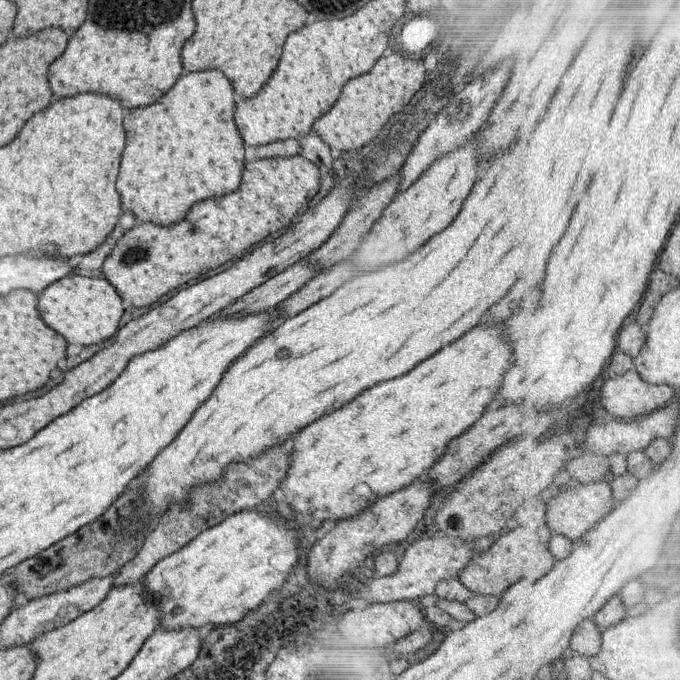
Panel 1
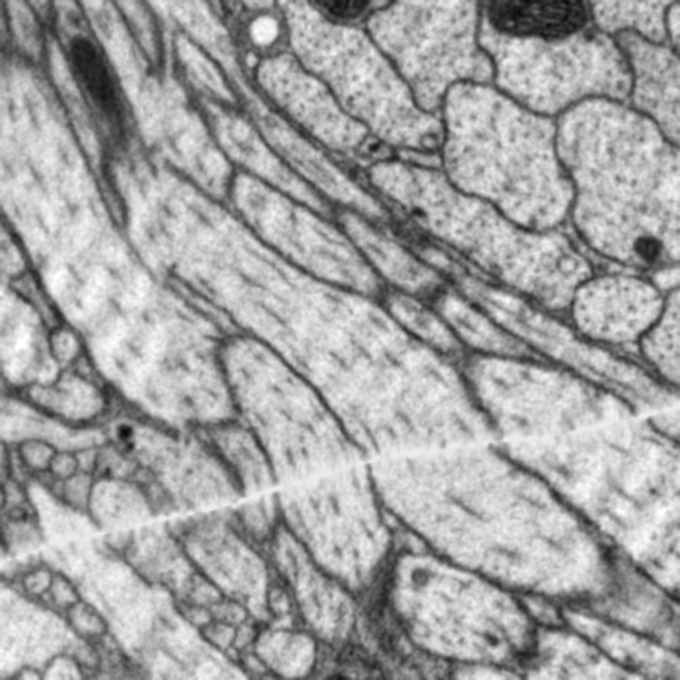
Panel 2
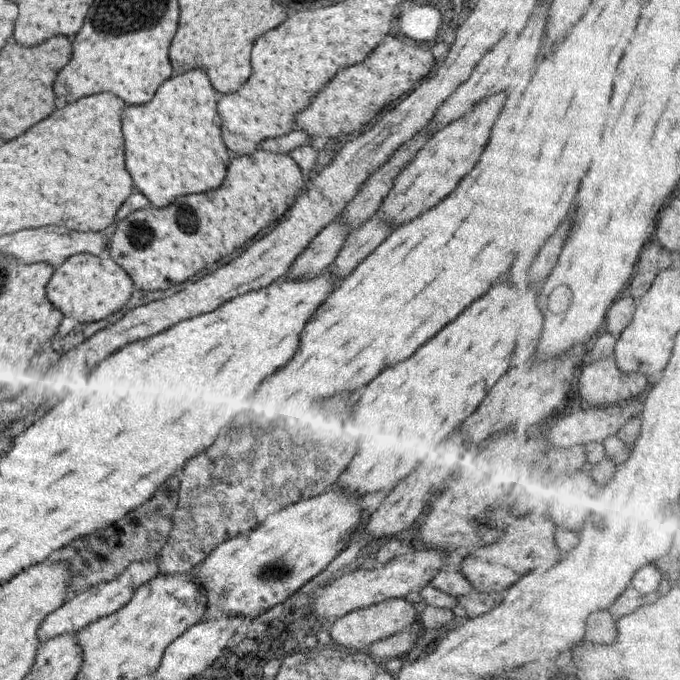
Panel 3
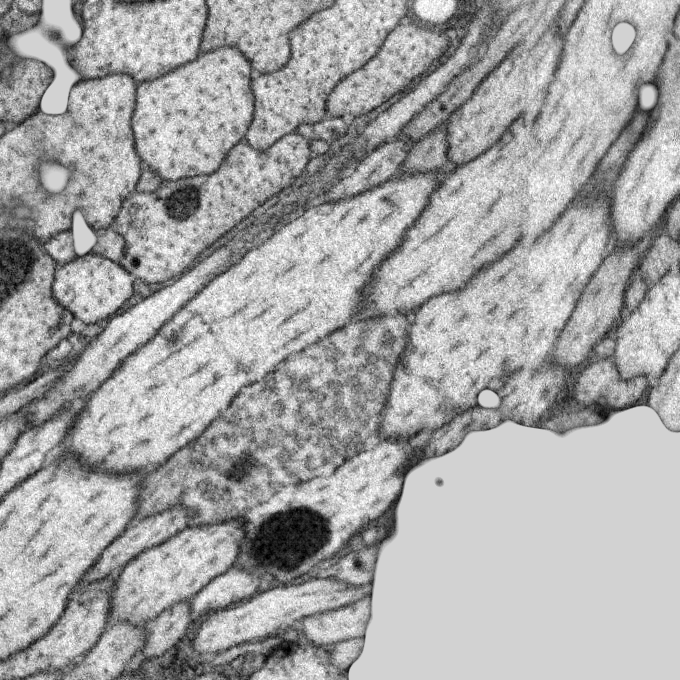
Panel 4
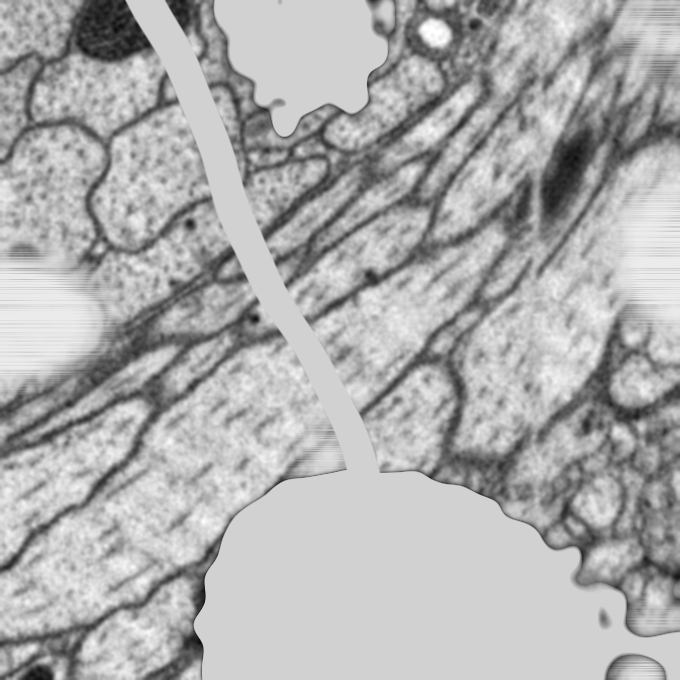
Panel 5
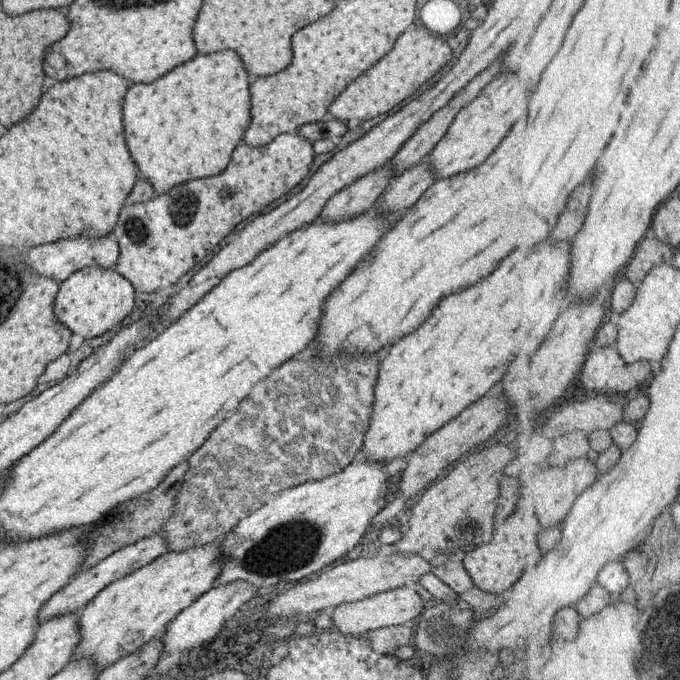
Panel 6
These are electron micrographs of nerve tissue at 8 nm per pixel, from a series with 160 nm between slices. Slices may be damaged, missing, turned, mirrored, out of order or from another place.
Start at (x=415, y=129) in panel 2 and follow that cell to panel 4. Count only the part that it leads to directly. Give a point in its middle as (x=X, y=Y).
(x=333, y=43)

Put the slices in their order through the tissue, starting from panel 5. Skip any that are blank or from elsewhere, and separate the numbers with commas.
5, 2, 1, 3, 6, 4

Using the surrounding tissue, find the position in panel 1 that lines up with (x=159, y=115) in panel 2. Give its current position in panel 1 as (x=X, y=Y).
(x=529, y=106)

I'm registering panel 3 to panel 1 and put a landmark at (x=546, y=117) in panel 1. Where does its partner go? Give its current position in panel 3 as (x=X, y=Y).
(x=534, y=121)

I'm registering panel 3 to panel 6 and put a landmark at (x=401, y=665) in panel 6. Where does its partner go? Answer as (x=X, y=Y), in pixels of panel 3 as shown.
(x=385, y=675)

